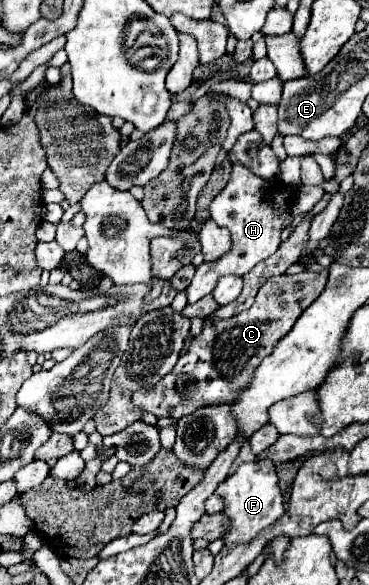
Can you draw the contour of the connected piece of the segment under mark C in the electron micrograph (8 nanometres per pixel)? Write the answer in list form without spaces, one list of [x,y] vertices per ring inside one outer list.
[[[302,272],[294,276],[270,278],[260,290],[252,308],[236,314],[228,320],[210,320],[206,318],[204,330],[198,338],[192,340],[192,346],[186,354],[178,358],[174,370],[164,376],[156,386],[138,390],[132,396],[132,404],[154,416],[170,416],[180,420],[204,406],[214,404],[232,404],[232,398],[240,394],[252,370],[272,352],[274,342],[290,332],[296,318],[320,296],[328,282],[326,272]]]

